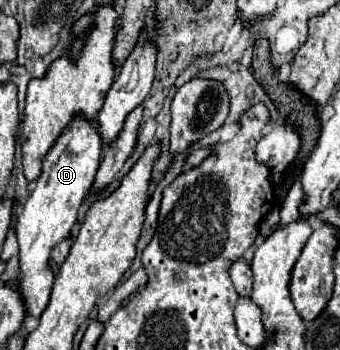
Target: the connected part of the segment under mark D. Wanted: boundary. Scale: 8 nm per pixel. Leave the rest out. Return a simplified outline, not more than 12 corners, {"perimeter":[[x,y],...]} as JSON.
{"perimeter":[[77,117],[43,161],[17,217],[25,311],[41,317],[51,249],[71,233],[101,161]]}

